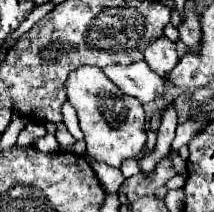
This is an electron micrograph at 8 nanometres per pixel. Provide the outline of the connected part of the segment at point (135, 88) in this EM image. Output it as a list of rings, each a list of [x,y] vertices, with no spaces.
[[[134,62],[130,66],[106,66],[104,68],[106,76],[112,78],[114,84],[118,84],[122,88],[124,94],[138,98],[142,104],[158,98],[166,84],[164,80],[144,62]]]

